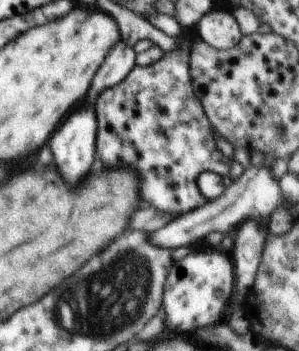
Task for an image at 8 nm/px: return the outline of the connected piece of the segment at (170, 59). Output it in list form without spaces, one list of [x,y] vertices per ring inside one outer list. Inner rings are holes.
[[[182,39],[175,50],[170,50],[155,64],[142,67],[137,64],[119,84],[102,90],[95,99],[99,126],[101,126],[101,160],[105,166],[129,164],[141,174],[141,194],[145,204],[175,217],[188,213],[206,203],[196,180],[202,172],[213,171],[226,180],[232,162],[219,151],[215,133],[200,100],[195,96],[191,73],[192,42]]]

